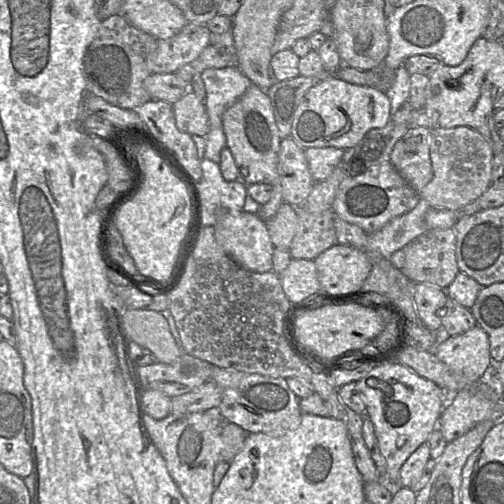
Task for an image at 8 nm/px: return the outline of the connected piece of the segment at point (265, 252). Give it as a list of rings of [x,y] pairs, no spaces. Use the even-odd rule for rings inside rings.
[[[243,210],[221,211],[217,217],[214,228],[218,245],[238,265],[256,273],[272,271],[274,246],[269,235],[266,221],[257,214],[251,214]]]

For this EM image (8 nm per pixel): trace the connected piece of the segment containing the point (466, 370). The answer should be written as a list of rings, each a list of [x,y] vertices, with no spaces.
[[[478,325],[456,336],[440,337],[438,334],[438,343],[431,352],[451,369],[461,372],[469,381],[479,381],[492,363],[488,334]]]

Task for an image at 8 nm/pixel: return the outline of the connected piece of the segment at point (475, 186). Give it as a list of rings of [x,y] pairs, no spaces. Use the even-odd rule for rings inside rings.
[[[468,126],[433,128],[430,132],[432,180],[419,193],[431,207],[455,211],[477,200],[491,184],[493,150],[488,140]]]

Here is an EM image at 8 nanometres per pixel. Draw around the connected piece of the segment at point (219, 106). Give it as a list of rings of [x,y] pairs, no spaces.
[[[237,66],[208,68],[201,77],[206,90],[204,104],[209,119],[204,156],[219,164],[221,150],[227,147],[222,115],[252,83]]]

